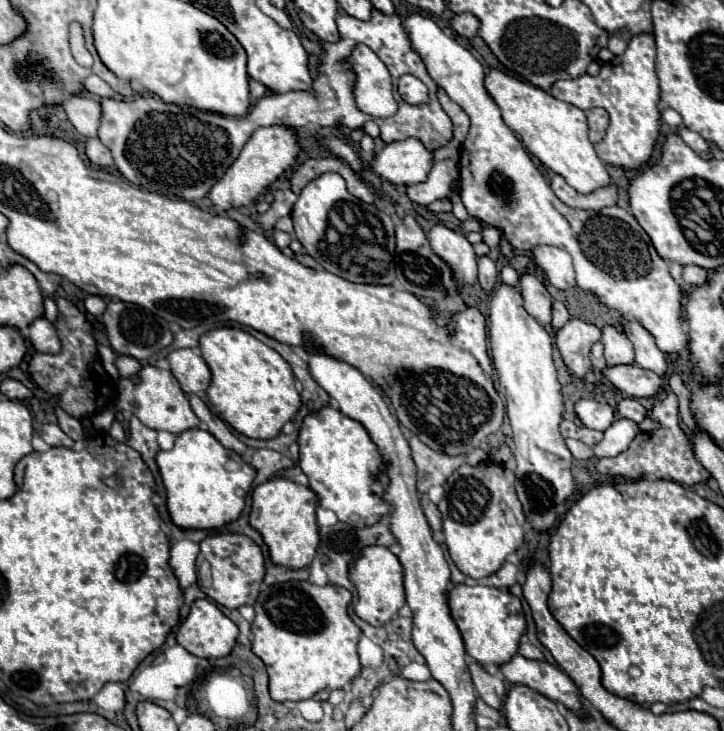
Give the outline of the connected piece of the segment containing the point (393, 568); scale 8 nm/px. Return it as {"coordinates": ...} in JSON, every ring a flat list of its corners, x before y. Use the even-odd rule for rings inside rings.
{"coordinates":[[363,547,361,555,349,569,349,579,359,593,359,601,355,603,355,613,363,621,373,627,381,627,393,619,393,615,405,605,405,589,403,589,403,567,387,547]]}

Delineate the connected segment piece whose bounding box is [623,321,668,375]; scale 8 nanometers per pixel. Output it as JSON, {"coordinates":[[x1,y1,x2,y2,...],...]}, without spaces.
{"coordinates":[[623,321,623,329,629,341,635,345,635,363,643,369,651,369,657,375,665,375,667,371,667,357,655,345,651,333,637,321]]}

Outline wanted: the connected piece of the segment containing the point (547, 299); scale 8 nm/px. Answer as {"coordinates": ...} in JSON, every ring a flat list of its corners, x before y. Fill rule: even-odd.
{"coordinates":[[523,273,519,287,521,287,527,313,535,317,541,325,551,323,551,295,545,283,533,273]]}

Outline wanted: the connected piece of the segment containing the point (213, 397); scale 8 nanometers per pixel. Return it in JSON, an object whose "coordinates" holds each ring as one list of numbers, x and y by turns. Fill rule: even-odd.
{"coordinates":[[235,327,213,329,201,337,199,349,213,375,207,389,209,403,235,431,251,439,273,439,299,411,301,395,295,389,293,369,275,349,253,335]]}

